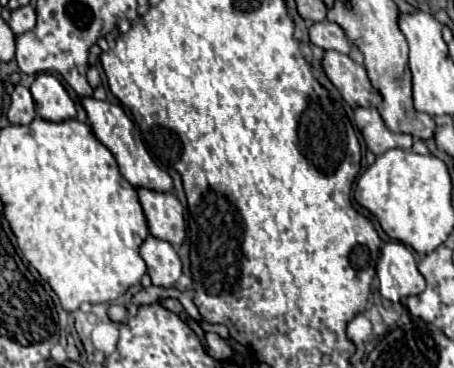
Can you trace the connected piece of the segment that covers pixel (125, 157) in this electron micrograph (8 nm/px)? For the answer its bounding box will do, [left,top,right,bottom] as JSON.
[80,97,172,191]

